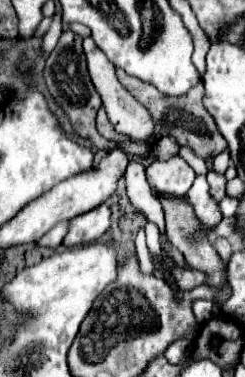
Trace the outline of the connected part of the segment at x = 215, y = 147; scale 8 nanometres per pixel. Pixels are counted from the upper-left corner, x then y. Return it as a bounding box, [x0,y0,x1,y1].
[118,70,226,158]

